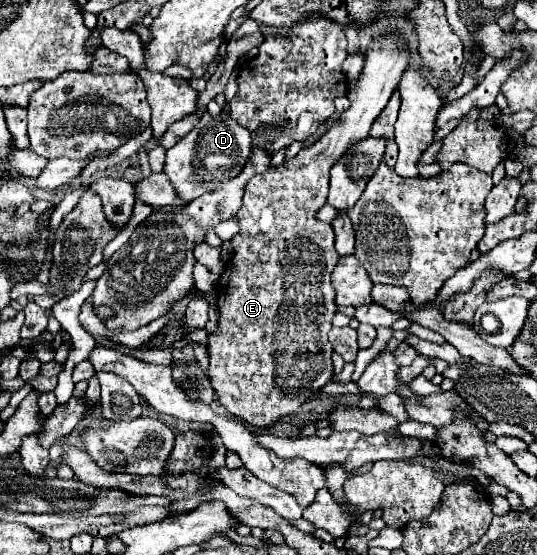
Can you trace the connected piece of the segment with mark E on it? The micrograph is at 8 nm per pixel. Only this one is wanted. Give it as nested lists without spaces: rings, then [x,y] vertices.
[[[386,36],[386,38],[380,38],[380,40],[372,40],[366,48],[366,60],[364,60],[364,68],[362,68],[362,74],[360,78],[356,80],[350,80],[348,82],[348,100],[350,100],[350,108],[346,112],[342,112],[342,116],[334,122],[334,126],[312,146],[308,148],[302,148],[294,158],[290,160],[284,160],[284,164],[276,166],[276,168],[268,168],[264,174],[256,174],[256,178],[252,178],[252,182],[248,182],[246,186],[246,194],[244,194],[244,204],[238,212],[238,224],[240,224],[240,230],[238,234],[230,240],[232,246],[234,246],[234,254],[232,254],[232,260],[226,264],[226,270],[222,272],[220,280],[218,280],[218,312],[220,312],[220,320],[218,320],[218,330],[212,332],[208,336],[208,352],[210,352],[210,368],[208,368],[208,376],[210,376],[210,382],[218,394],[218,400],[220,404],[226,408],[226,412],[236,418],[236,420],[246,420],[248,424],[252,426],[272,426],[274,422],[278,422],[278,418],[286,416],[286,414],[292,414],[294,410],[298,410],[302,406],[304,400],[308,400],[310,396],[314,396],[328,380],[330,376],[334,374],[334,368],[332,368],[332,360],[330,360],[330,354],[332,354],[332,346],[328,342],[328,330],[332,328],[332,318],[336,314],[336,292],[332,288],[332,282],[330,282],[330,274],[338,262],[338,252],[334,250],[334,230],[328,222],[318,222],[314,218],[314,214],[318,212],[318,208],[326,202],[326,194],[328,194],[328,180],[330,180],[330,168],[332,164],[336,162],[336,158],[340,158],[348,146],[352,142],[358,142],[360,138],[366,138],[368,136],[368,130],[372,126],[372,122],[378,118],[378,114],[384,110],[384,106],[388,104],[390,96],[394,94],[406,66],[408,66],[408,60],[410,60],[410,50],[406,46],[406,42],[398,40],[396,36]]]

